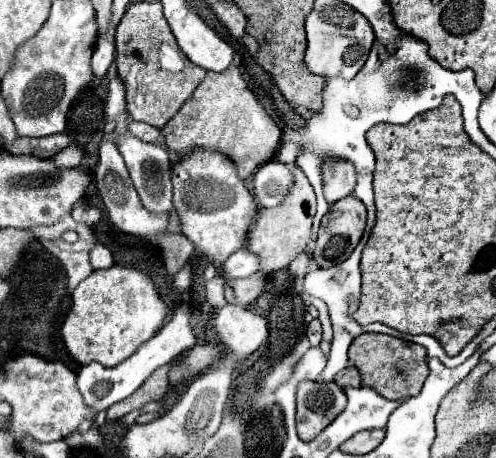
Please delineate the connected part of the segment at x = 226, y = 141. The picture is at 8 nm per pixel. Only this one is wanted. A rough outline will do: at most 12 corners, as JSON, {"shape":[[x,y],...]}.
{"shape":[[236,66],[208,72],[166,146],[220,152],[242,180],[282,134]]}

